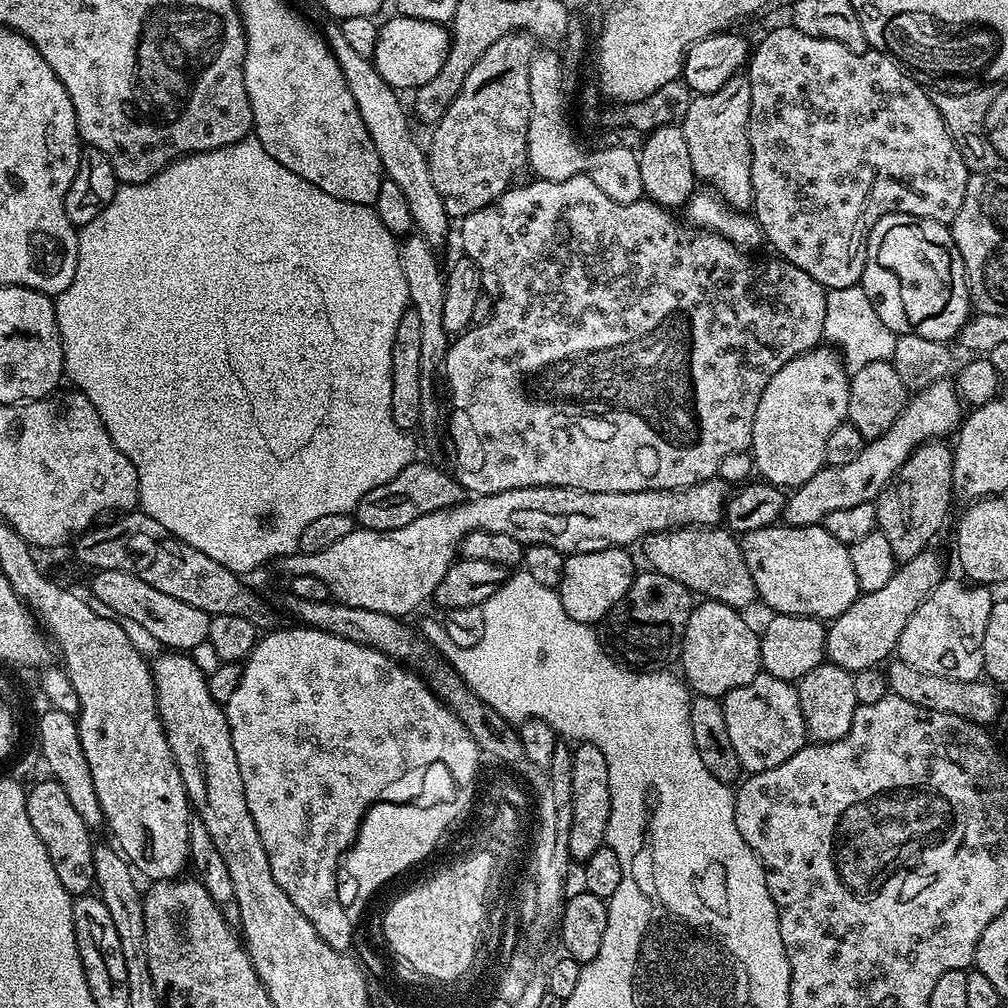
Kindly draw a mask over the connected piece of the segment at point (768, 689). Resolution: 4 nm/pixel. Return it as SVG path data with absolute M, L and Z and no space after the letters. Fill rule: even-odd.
M761 674L754 678L754 682L746 682L746 686L738 686L738 690L727 692L722 697L722 703L726 714L726 731L730 733L734 754L738 754L738 762L745 773L782 766L782 762L798 754L808 740L795 683Z

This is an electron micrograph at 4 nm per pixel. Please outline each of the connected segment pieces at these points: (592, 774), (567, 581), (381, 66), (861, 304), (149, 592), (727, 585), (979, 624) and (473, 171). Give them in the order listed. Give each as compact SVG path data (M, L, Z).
M580 742L571 749L572 769L570 790L574 802L574 822L570 822L570 854L573 861L583 862L594 854L594 850L605 847L606 826L610 822L610 770L602 750L587 742Z
M607 548L597 552L574 552L565 559L558 591L566 614L570 614L574 622L592 626L595 620L596 623L603 621L608 611L630 590L634 569L628 554L622 548Z
M392 14L388 21L380 24L378 46L374 46L371 62L392 88L415 90L426 86L426 82L430 82L430 78L434 78L438 70L442 70L442 62L446 62L449 39L450 32L445 25Z
M857 284L854 287L838 287L827 291L824 337L835 346L845 367L853 372L869 362L891 359L897 335L882 322L864 288Z
M98 570L93 576L90 586L95 598L105 605L102 606L123 621L136 622L145 627L157 645L168 650L192 652L208 639L212 619L204 610L171 597L126 571Z
M724 526L671 528L668 532L652 532L642 541L644 560L651 571L666 574L682 582L689 592L700 598L717 600L737 610L748 610L757 599L754 578L746 566L740 540Z
M941 580L938 587L924 599L922 606L918 606L914 614L910 614L910 622L906 622L906 630L902 630L898 656L914 670L922 670L926 674L938 674L951 680L978 680L984 671L982 638L986 634L986 622L990 618L994 596L993 593L988 593L991 591L987 587L973 586L960 580Z
M526 32L498 38L466 74L462 90L431 129L432 141L426 144L430 178L434 178L438 194L442 194L449 217L463 218L492 204L508 191L516 171L525 167L532 44L533 37Z

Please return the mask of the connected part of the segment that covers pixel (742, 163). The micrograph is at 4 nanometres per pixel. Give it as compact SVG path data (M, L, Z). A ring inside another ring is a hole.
M747 75L730 77L718 90L697 95L690 102L682 121L686 146L690 150L690 166L694 166L697 181L704 180L709 189L737 210L752 207L752 155L748 141L750 122L750 82Z

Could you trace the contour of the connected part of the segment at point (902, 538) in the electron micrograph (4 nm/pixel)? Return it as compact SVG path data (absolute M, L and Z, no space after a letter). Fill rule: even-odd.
M928 441L912 452L910 458L901 466L880 495L876 497L876 526L878 531L886 534L886 542L890 542L890 550L894 550L897 561L909 560L911 556L922 554L928 544L940 532L944 519L948 516L948 506L953 503L952 495L952 451L943 441Z

